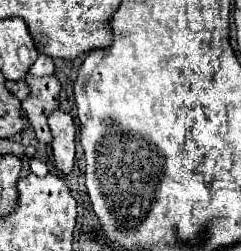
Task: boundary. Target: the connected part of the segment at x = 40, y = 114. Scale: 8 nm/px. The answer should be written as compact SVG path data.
M27 75L27 83L31 87L31 95L23 101L23 111L35 129L35 135L41 143L51 143L51 131L47 125L47 117L51 111L59 107L61 83L55 75L47 77L31 77Z

